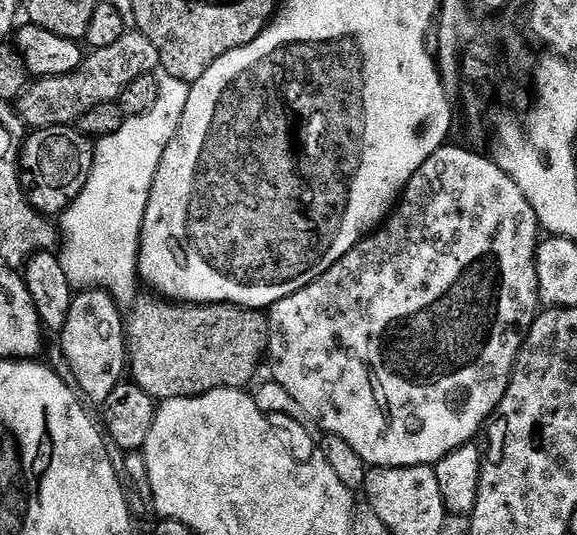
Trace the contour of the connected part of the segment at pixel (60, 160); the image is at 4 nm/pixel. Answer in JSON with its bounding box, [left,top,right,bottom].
[19,125,94,215]

